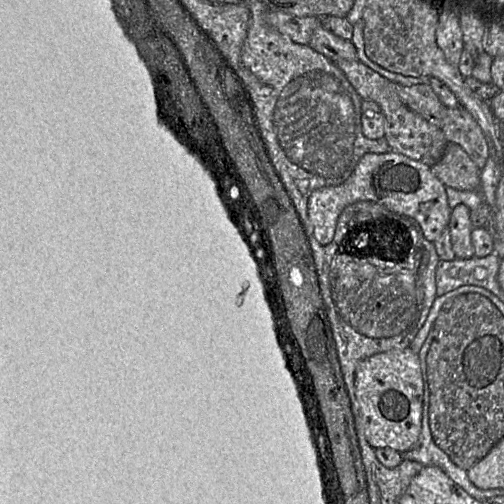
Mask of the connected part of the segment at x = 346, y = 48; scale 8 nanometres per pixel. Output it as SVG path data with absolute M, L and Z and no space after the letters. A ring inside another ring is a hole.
M322 25L314 30L308 45L331 61L358 60L357 50L352 41L334 35Z

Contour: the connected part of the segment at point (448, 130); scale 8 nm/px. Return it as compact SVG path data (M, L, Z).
M463 106L447 109L441 130L446 140L460 145L479 169L485 166L490 156L487 139L477 121Z

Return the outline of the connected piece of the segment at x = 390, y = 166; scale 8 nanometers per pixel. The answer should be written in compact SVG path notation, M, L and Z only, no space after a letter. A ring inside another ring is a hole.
M390 151L365 154L345 182L318 189L310 195L308 218L315 239L321 245L332 242L340 214L348 205L359 201L376 202L396 215L412 218L431 242L436 241L449 227L452 209L448 204L446 186L432 173L430 166Z

